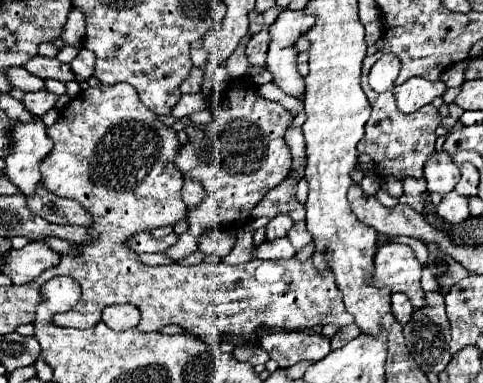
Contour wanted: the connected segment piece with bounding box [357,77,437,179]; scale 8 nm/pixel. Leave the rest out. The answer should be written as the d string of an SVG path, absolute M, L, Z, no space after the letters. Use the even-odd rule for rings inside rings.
M361 77L361 87L365 95L369 97L371 103L371 117L365 125L365 135L357 145L359 153L367 153L375 165L377 165L377 173L379 175L393 175L397 179L405 179L405 177L415 177L421 179L423 177L423 165L425 161L435 153L435 127L427 125L427 123L411 123L411 115L399 113L395 109L395 101L393 101L393 93L373 93L369 87L367 77Z

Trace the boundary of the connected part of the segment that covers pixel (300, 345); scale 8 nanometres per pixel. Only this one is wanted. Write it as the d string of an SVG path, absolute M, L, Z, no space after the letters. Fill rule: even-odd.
M273 331L261 335L259 343L269 357L279 363L279 367L289 367L303 359L319 361L331 353L329 339L319 333Z

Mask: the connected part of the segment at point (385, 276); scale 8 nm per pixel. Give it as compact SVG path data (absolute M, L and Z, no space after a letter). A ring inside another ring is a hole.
M385 243L377 249L373 259L371 285L389 287L393 293L409 297L413 307L425 305L425 293L419 285L421 263L413 255L411 247L399 243Z

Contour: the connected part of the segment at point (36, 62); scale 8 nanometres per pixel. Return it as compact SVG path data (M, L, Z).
M35 55L27 63L23 63L23 69L27 69L29 73L33 73L35 77L41 77L41 79L59 79L63 83L75 79L75 75L71 73L67 63L61 63L51 57L41 57L41 55Z

